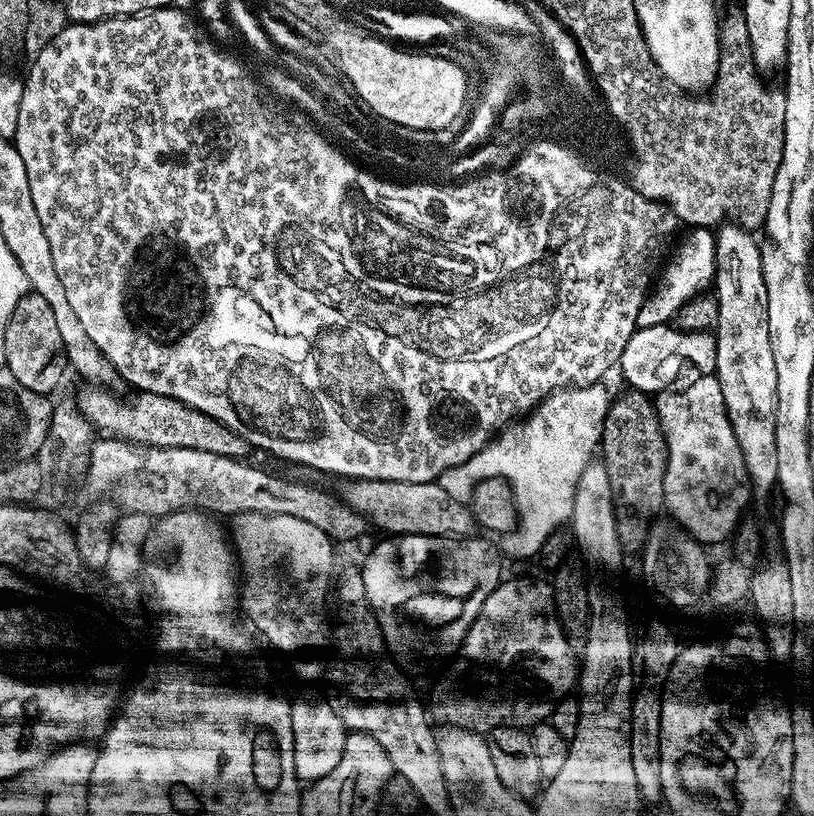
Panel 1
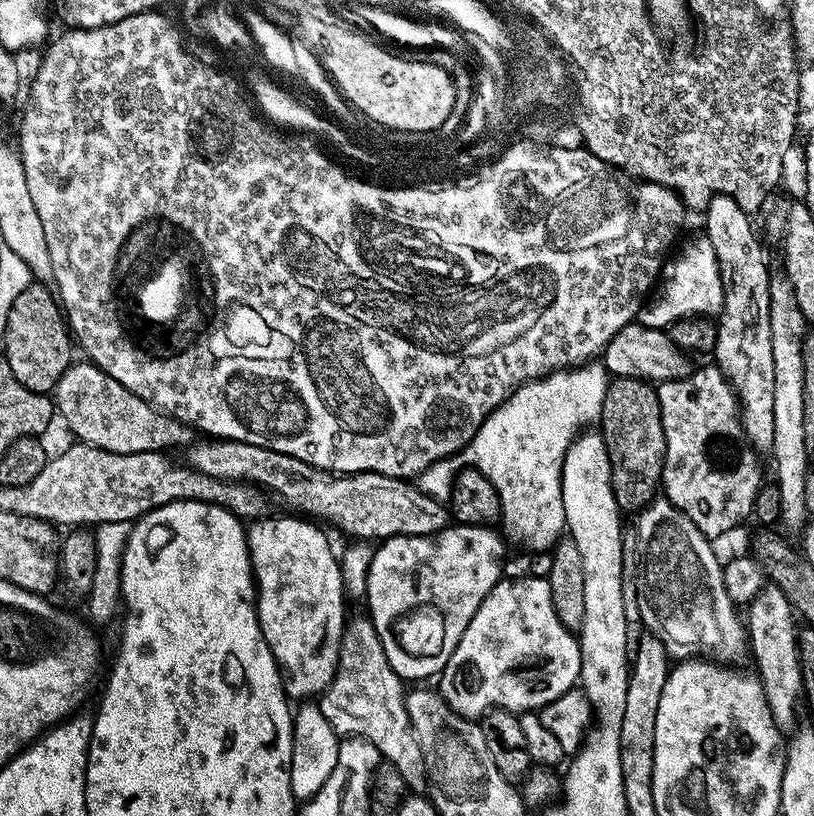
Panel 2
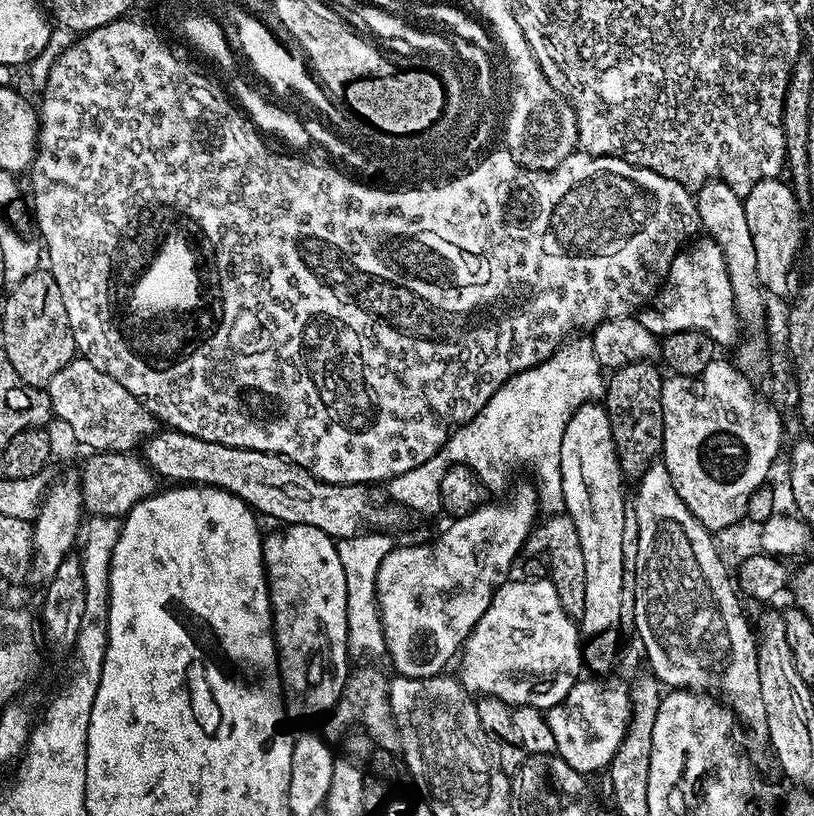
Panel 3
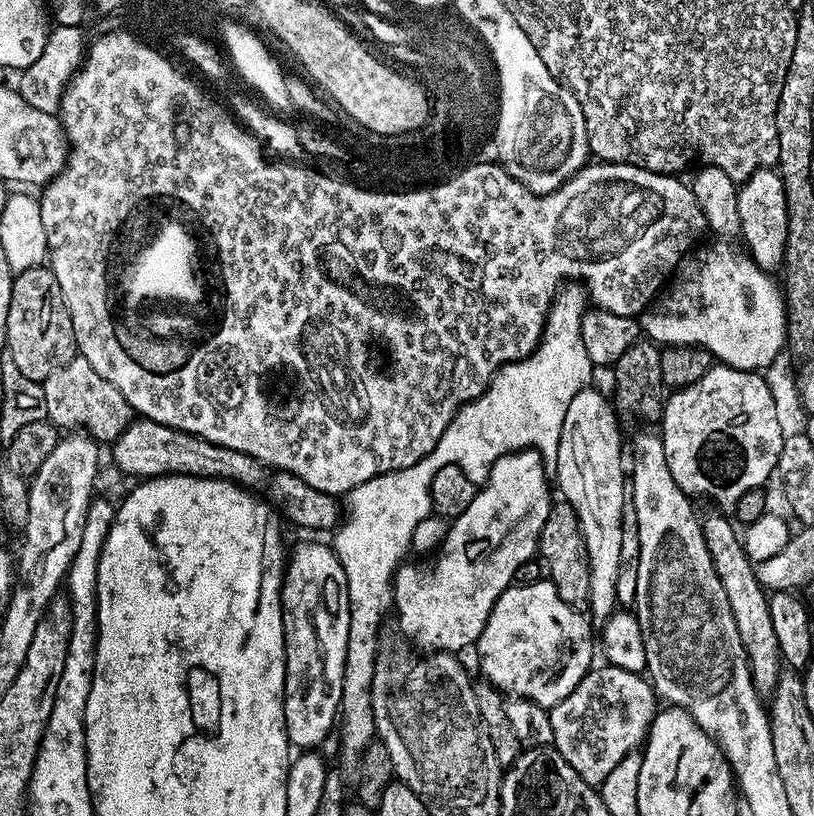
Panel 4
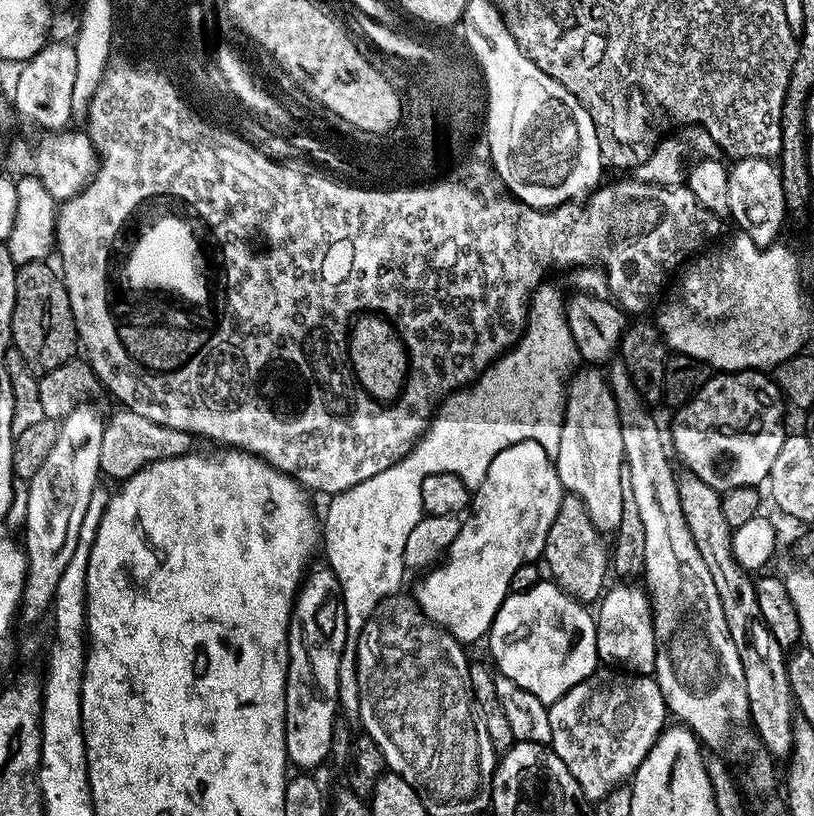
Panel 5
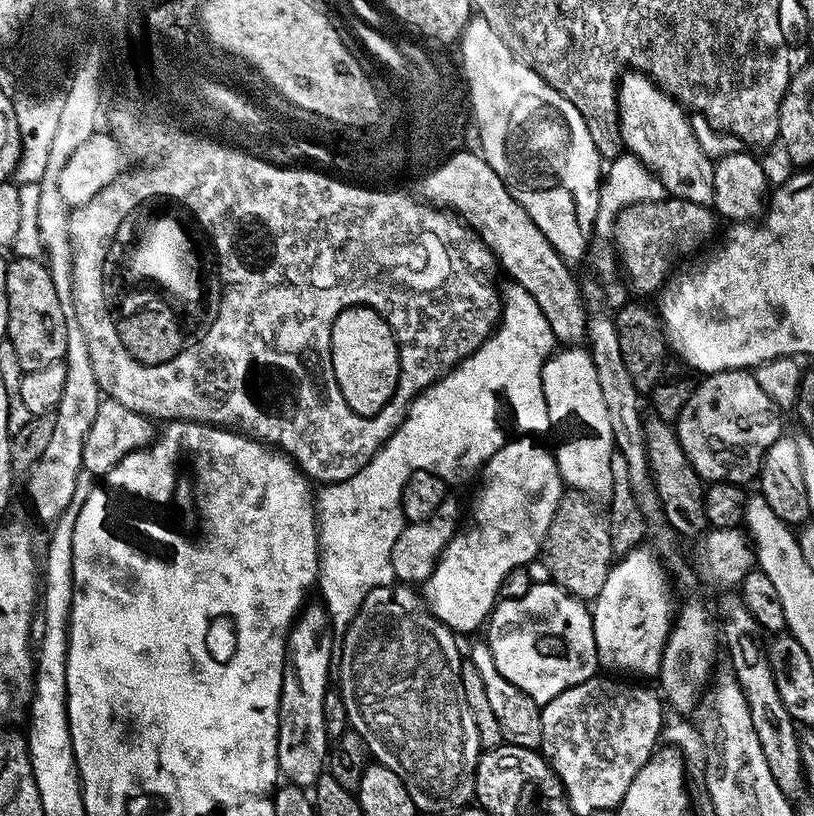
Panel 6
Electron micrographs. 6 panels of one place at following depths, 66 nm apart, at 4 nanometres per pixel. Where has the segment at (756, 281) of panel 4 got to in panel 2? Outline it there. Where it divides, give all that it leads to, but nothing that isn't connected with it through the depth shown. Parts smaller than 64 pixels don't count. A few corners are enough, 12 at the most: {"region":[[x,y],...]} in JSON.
{"region":[[700,234],[665,263],[638,320],[664,330],[724,304],[718,258]]}

